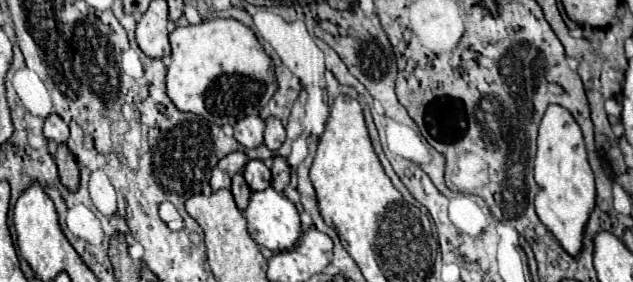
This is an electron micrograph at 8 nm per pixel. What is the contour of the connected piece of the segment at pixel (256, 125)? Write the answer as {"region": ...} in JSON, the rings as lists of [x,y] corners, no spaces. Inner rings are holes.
{"region":[[[246,116],[234,126],[234,138],[246,148],[258,148],[264,142],[264,120],[260,116]]]}

